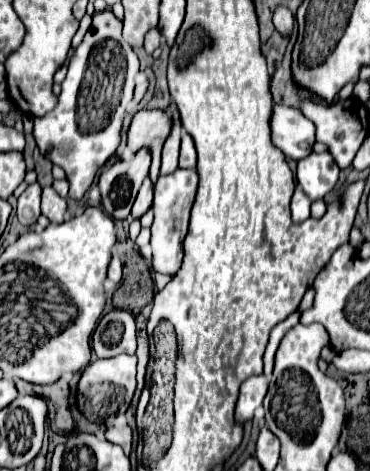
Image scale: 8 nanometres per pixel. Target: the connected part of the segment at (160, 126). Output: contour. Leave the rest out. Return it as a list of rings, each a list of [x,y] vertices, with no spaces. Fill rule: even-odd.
[[[142,109],[132,117],[132,123],[128,127],[126,141],[132,151],[138,151],[144,145],[152,149],[154,157],[152,157],[149,176],[153,184],[160,175],[162,145],[170,133],[170,125],[172,119],[168,117],[166,111]]]

